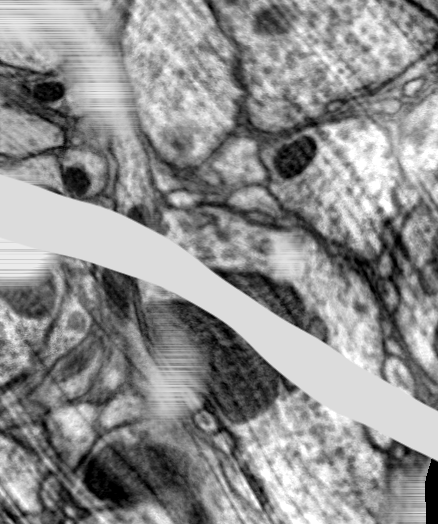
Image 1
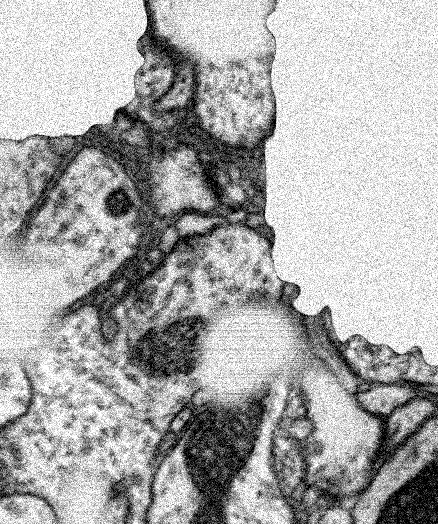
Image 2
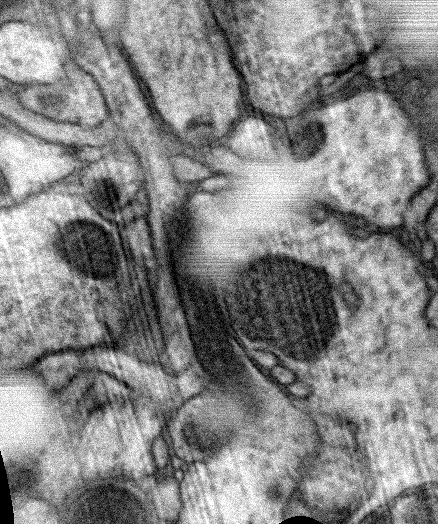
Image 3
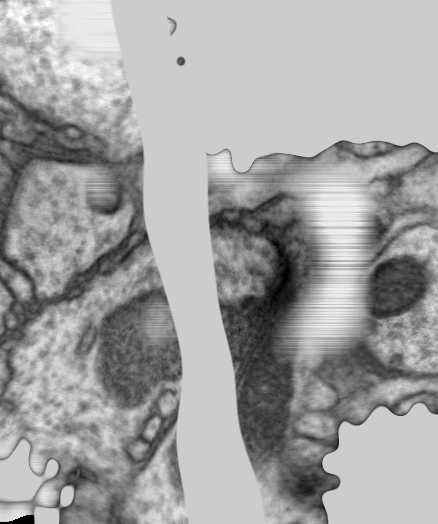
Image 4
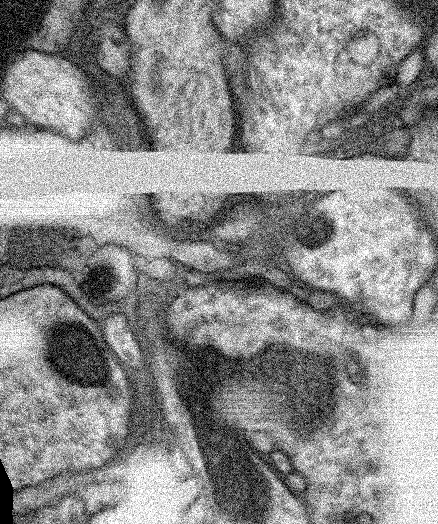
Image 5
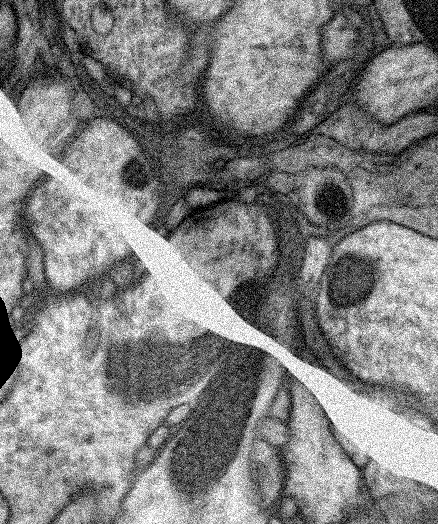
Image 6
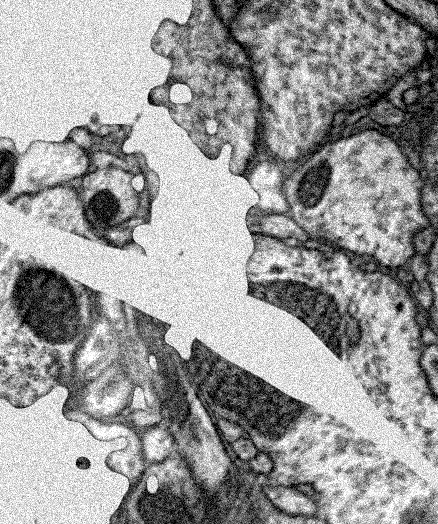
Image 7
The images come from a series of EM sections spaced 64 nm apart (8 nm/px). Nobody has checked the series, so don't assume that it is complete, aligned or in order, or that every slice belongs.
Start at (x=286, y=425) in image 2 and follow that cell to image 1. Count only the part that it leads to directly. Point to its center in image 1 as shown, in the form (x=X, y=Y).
(x=119, y=409)

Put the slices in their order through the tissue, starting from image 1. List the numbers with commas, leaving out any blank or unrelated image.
1, 7, 3, 4, 5, 6, 2

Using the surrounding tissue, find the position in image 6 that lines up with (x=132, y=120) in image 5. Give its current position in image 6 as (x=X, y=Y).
(x=323, y=95)

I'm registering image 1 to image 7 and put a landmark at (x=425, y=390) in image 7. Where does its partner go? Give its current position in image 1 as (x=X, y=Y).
(x=361, y=438)

